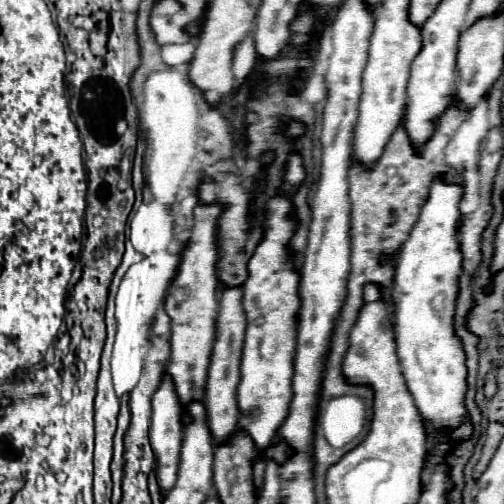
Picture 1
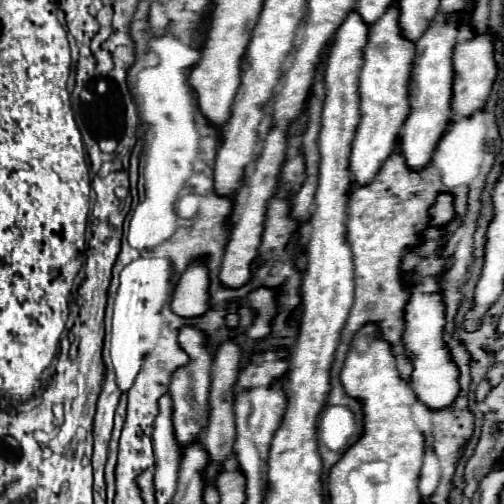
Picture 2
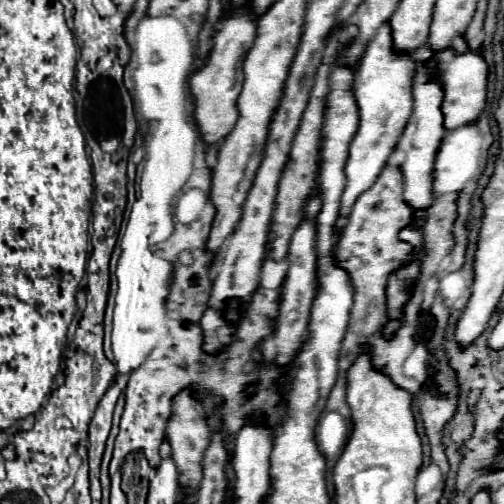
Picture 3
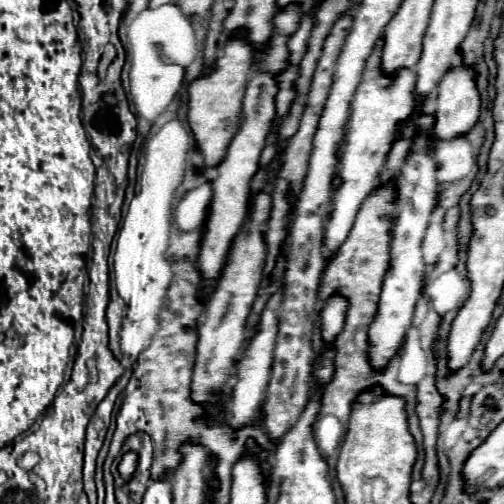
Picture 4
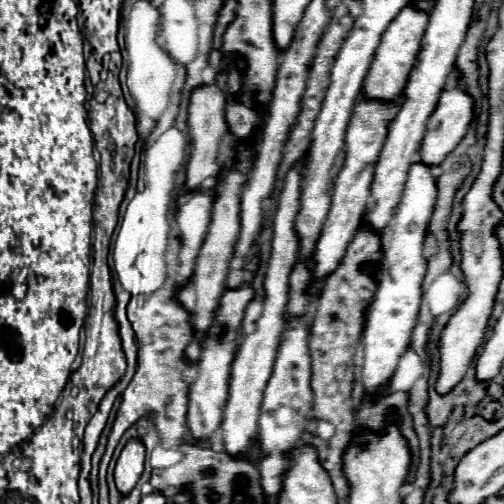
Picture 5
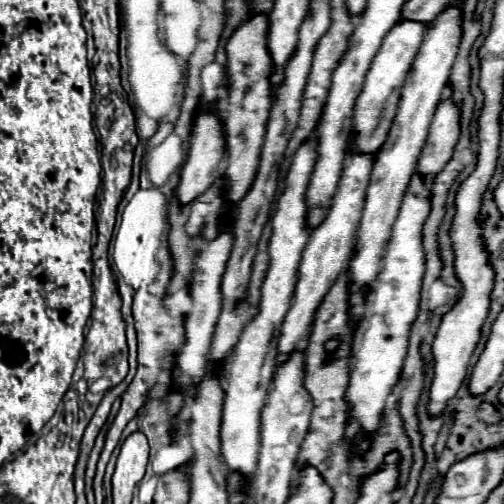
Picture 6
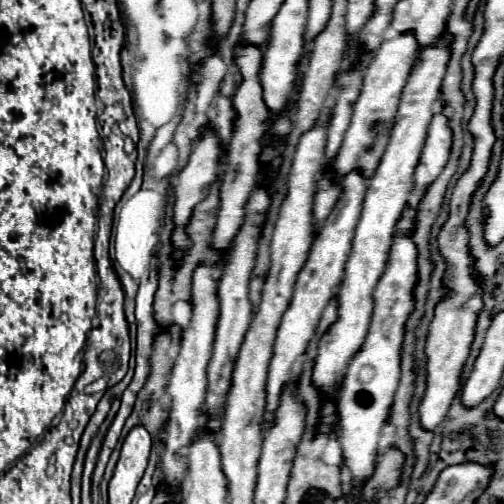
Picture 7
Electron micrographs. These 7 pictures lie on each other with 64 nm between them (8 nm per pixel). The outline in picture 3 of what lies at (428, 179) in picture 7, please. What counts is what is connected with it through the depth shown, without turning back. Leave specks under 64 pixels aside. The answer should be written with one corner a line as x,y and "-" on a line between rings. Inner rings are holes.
466,48
462,52
444,54
444,126
448,130
470,124
482,114
488,96
488,74
490,68
482,56
482,48

